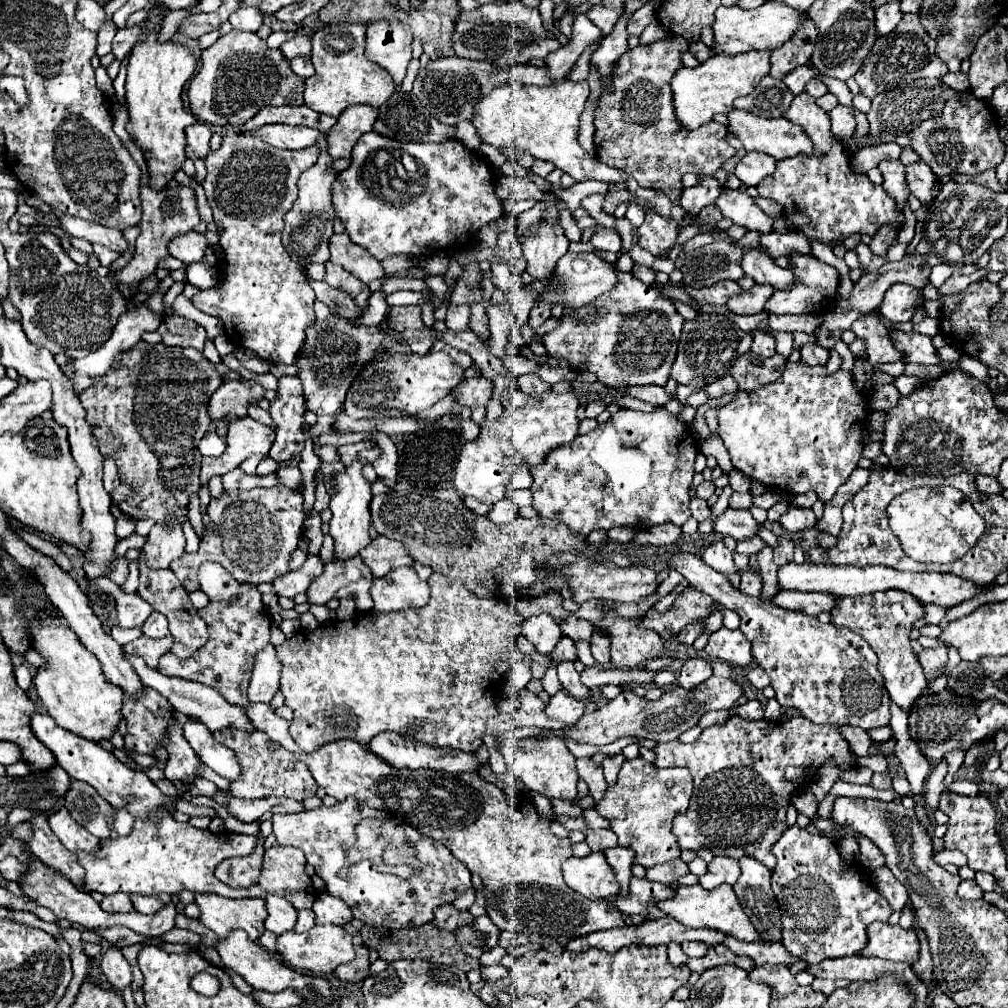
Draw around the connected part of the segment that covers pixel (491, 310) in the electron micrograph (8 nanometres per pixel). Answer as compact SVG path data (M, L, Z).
M498 289L492 295L492 305L488 307L488 317L490 317L490 333L492 333L490 341L488 341L488 349L494 357L502 359L504 345L508 341L508 327L516 321L516 315Z

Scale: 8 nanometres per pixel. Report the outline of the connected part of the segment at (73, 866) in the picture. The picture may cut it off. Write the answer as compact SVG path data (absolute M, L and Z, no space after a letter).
M44 815L34 817L32 821L32 841L30 841L30 851L48 867L56 869L58 873L62 873L70 883L74 883L74 887L78 887L80 891L84 891L84 867L78 863L78 857L70 851L66 851L66 847L62 847L60 839L54 835L54 831L50 829L48 821Z

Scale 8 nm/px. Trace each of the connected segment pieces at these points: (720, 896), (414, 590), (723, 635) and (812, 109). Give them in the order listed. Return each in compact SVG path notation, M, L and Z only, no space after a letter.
M680 885L672 899L666 899L666 901L658 903L656 907L686 927L714 927L716 931L726 931L728 935L732 935L736 939L760 941L758 935L754 933L754 927L750 927L750 919L746 919L746 913L742 911L732 887L726 887L726 885L720 885L712 891L706 891L700 885L692 885L692 887Z
M414 567L398 568L388 576L376 578L370 595L376 611L416 609L428 603L428 583L420 581Z
M718 629L710 635L706 645L706 653L710 659L722 659L732 667L748 667L752 663L752 645L742 635L740 629Z
M808 93L796 95L782 117L798 123L804 129L804 133L814 143L814 153L778 161L774 175L762 179L762 183L756 185L760 197L782 205L782 217L786 221L784 233L772 229L770 233L760 235L760 249L764 249L766 255L772 259L792 253L812 255L810 241L822 241L828 247L834 247L854 233L874 235L882 225L902 225L904 215L898 211L896 201L880 185L872 185L868 175L854 173L850 169L852 153L840 139L832 135L828 113L820 109Z

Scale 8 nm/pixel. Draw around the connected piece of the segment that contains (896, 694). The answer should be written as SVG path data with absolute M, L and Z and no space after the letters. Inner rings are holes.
M882 591L866 597L842 597L838 601L838 607L834 607L832 611L834 625L848 627L874 649L890 699L906 713L912 709L912 705L928 685L922 665L918 663L918 657L912 653L910 647L912 623L920 617L924 617L924 605L920 605L918 599L906 595L904 591Z

